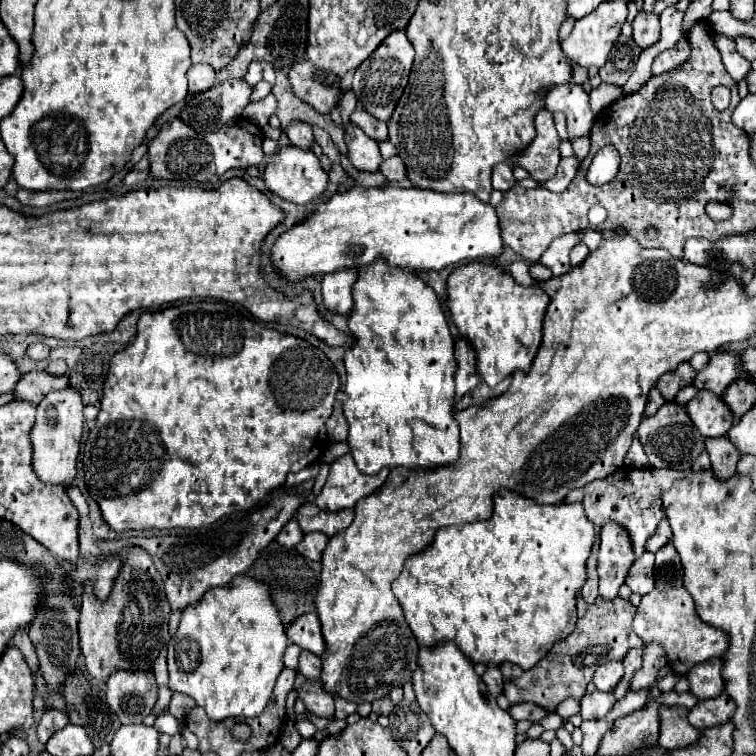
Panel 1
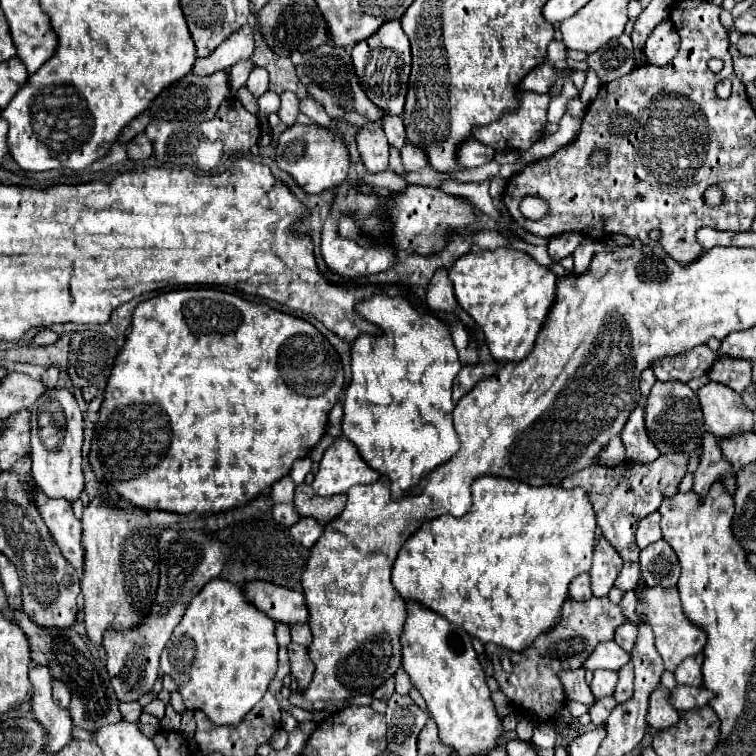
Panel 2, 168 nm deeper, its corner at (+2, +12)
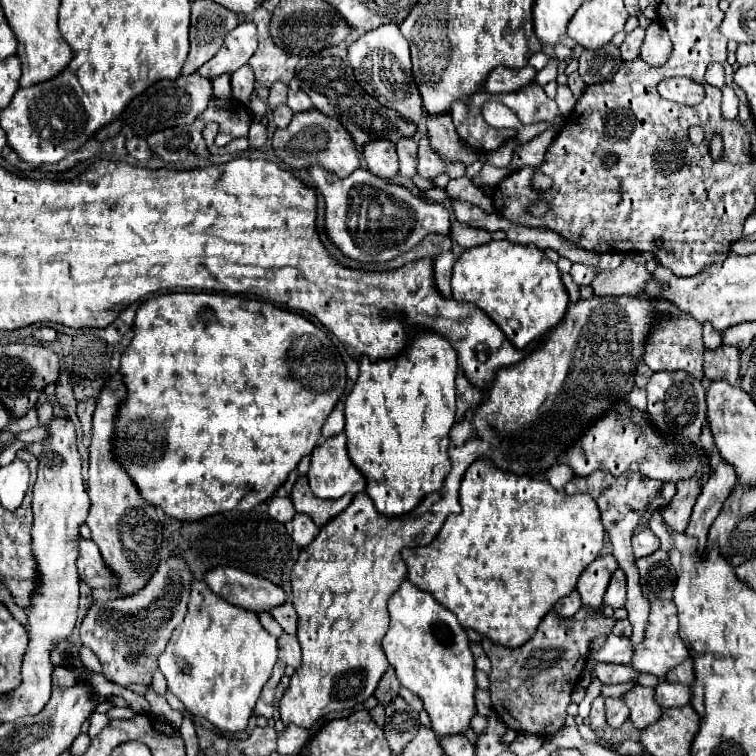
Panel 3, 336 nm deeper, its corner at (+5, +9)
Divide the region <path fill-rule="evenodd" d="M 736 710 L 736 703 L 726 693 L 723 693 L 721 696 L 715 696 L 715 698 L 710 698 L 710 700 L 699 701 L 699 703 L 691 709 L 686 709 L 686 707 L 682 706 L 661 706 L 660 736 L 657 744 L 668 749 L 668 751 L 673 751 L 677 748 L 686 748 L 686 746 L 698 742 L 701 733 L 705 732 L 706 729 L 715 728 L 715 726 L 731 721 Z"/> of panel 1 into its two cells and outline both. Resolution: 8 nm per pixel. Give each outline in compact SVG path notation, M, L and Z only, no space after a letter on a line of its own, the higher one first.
M723 693L710 700L699 701L694 708L689 709L688 722L702 733L708 728L715 728L731 721L736 710L734 700Z
M682 706L660 708L660 736L657 744L668 749L686 748L698 742L700 731L688 722L689 709Z

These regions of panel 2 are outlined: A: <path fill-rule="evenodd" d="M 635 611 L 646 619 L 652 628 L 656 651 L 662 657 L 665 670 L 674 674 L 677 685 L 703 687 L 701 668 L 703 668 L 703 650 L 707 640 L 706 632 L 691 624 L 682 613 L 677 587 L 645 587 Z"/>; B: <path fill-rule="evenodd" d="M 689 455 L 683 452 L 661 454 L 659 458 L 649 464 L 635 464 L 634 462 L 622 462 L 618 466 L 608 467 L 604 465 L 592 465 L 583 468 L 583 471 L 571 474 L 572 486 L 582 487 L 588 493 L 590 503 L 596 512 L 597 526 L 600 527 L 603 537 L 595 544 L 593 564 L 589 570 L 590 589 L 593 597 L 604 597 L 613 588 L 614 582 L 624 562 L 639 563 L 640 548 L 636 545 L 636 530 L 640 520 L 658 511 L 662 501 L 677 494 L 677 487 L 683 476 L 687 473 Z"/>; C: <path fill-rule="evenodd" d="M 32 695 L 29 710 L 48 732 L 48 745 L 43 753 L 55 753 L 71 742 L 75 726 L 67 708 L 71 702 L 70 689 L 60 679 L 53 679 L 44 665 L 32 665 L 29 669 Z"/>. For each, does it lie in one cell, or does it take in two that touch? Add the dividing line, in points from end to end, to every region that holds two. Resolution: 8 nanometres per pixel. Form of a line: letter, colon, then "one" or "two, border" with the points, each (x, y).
A: two, border (702, 653), (688, 656), (673, 673)
B: two, border (603, 536), (614, 549), (623, 562)
C: two, border (53, 679), (53, 701), (66, 709)

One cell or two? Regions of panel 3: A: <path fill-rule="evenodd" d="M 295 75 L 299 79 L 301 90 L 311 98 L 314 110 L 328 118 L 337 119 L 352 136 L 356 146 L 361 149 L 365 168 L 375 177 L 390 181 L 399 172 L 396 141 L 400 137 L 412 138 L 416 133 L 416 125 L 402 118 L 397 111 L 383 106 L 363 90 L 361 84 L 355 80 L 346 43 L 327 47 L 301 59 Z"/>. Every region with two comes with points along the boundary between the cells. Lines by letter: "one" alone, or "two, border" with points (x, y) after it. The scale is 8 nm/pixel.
A: two, border (395, 143), (384, 138), (378, 138), (369, 140), (360, 148)

